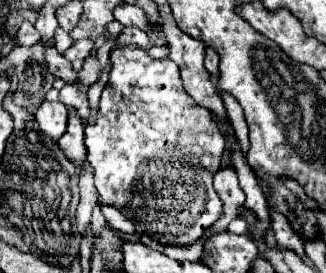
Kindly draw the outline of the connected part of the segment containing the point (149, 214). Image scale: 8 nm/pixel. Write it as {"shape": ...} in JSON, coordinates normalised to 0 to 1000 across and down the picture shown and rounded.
{"shape":[[[350,143],[350,172],[337,179],[337,289],[313,333],[307,355],[307,414],[301,414],[301,443],[294,458],[264,465],[264,546],[270,546],[270,597],[288,619],[288,663],[294,663],[294,692],[307,707],[307,736],[325,751],[356,758],[368,780],[387,788],[387,802],[399,802],[417,832],[417,846],[429,861],[448,861],[497,897],[534,897],[534,905],[577,905],[583,890],[601,890],[675,795],[681,795],[681,736],[663,714],[656,685],[650,685],[650,648],[663,634],[663,619],[675,612],[675,582],[681,560],[693,546],[693,502],[675,480],[675,458],[656,443],[656,429],[644,421],[644,407],[632,407],[632,392],[595,377],[595,363],[564,333],[558,319],[558,289],[546,275],[546,238],[521,216],[466,216],[442,179],[429,179],[423,165],[380,165],[380,172],[356,172],[362,143]]]}

